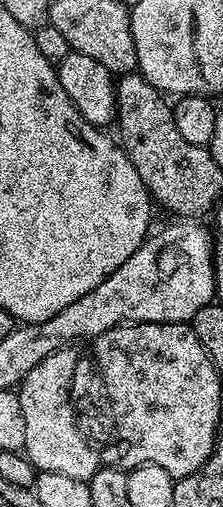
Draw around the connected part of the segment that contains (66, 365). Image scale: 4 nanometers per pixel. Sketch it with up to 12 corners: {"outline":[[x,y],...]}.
{"outline":[[68,347],[18,386],[37,472],[91,480],[102,460],[68,412]]}

